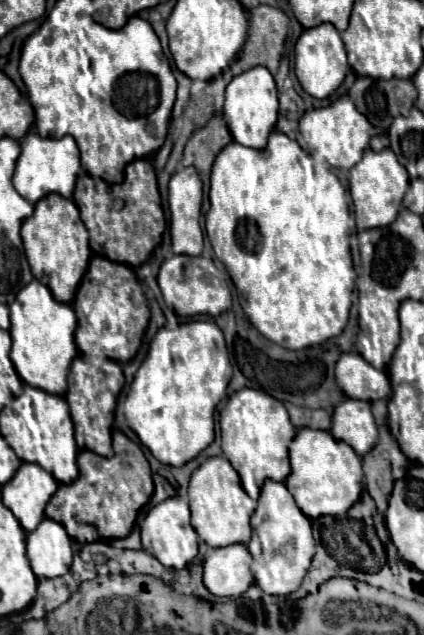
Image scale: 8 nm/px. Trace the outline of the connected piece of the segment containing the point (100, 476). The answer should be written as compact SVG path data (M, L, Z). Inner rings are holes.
M118 429L114 431L112 441L112 459L100 457L88 449L80 451L78 479L74 479L74 483L60 485L46 505L46 517L62 523L66 527L66 533L80 545L126 537L132 531L138 509L152 497L154 491L150 463L146 461L142 449Z

